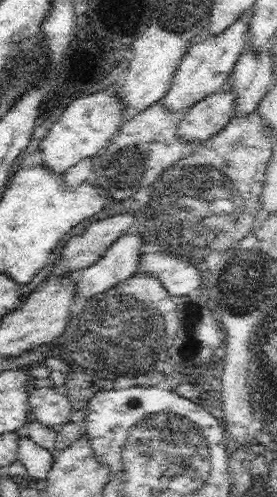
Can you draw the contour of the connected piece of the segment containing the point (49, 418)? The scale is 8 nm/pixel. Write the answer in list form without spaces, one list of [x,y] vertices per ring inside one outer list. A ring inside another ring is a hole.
[[[39,387],[30,391],[29,406],[35,413],[36,420],[49,427],[59,423],[65,424],[71,413],[73,401],[58,392],[55,387]]]

